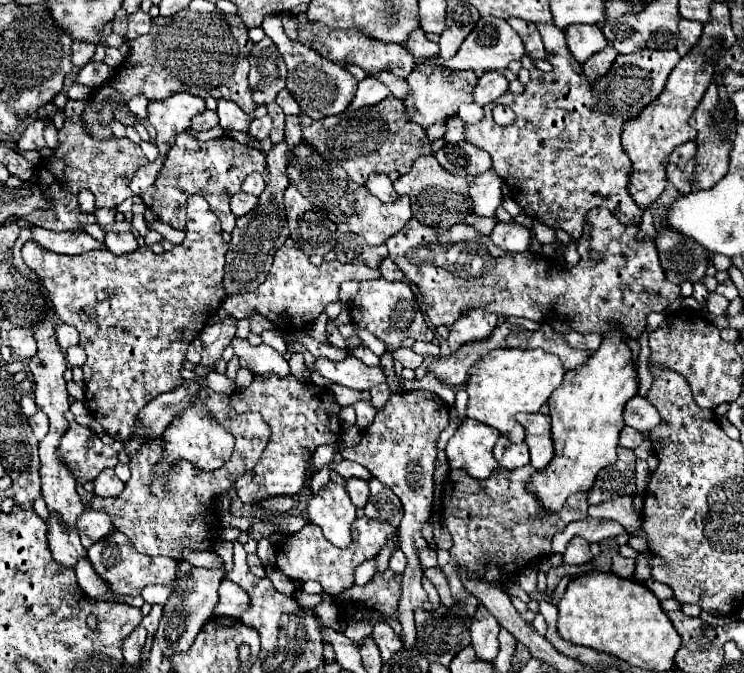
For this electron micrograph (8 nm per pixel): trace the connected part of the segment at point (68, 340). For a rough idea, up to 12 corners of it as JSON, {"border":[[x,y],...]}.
{"border":[[58,325],[58,345],[66,351],[78,345],[78,331]]}

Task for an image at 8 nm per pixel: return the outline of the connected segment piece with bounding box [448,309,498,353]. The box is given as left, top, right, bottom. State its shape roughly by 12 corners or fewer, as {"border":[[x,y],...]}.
{"border":[[470,309],[450,327],[450,351],[468,341],[486,339],[496,313]]}

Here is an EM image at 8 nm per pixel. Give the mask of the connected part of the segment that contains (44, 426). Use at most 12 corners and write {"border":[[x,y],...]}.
{"border":[[36,411],[28,425],[38,441],[48,433],[46,413]]}

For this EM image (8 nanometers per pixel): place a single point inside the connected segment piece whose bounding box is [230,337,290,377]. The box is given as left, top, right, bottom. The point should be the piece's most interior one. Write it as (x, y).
(261, 359)

